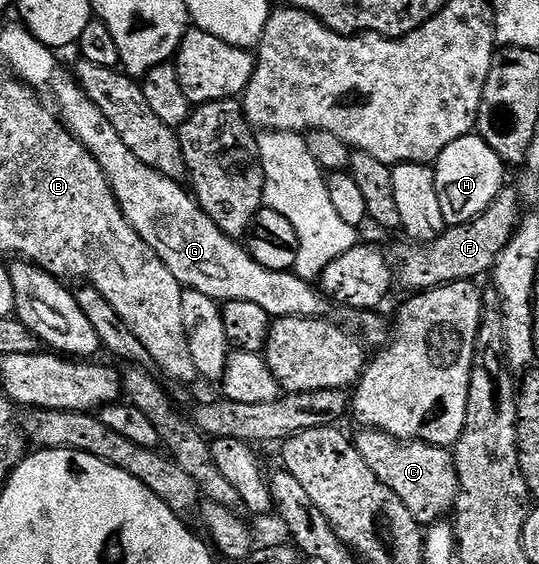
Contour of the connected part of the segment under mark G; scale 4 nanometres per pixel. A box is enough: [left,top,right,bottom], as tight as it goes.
[56,79,329,320]

